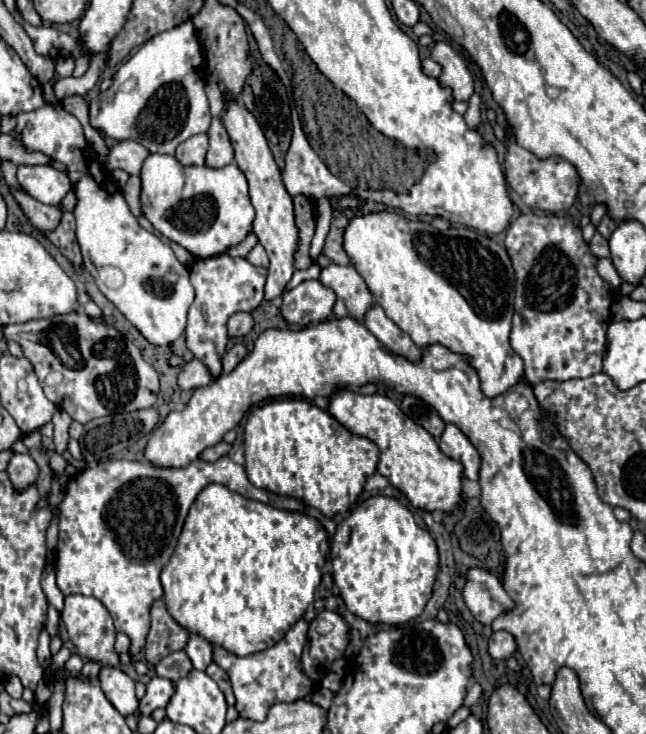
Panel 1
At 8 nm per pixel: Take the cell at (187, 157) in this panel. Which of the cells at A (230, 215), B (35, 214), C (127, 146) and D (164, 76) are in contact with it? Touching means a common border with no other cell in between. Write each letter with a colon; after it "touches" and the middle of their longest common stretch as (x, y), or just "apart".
A: touches (186, 164)
B: apart
C: apart
D: touches (187, 138)

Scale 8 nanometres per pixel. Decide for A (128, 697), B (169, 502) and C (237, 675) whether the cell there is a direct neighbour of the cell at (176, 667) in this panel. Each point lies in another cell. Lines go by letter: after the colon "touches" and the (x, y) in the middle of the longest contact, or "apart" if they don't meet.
A: apart
B: apart
C: apart

